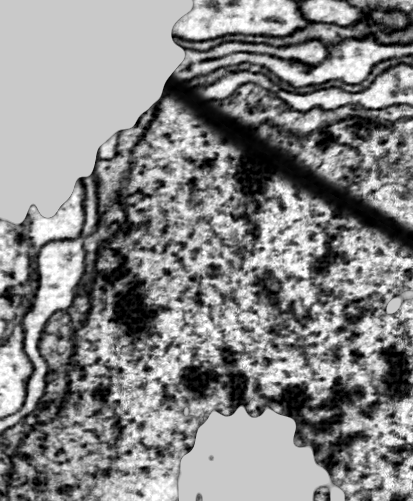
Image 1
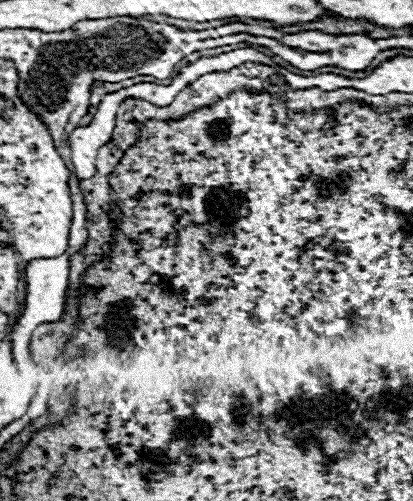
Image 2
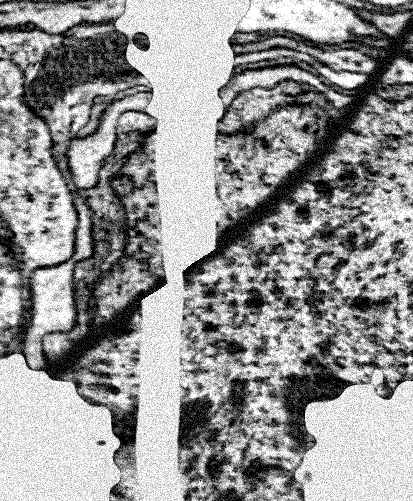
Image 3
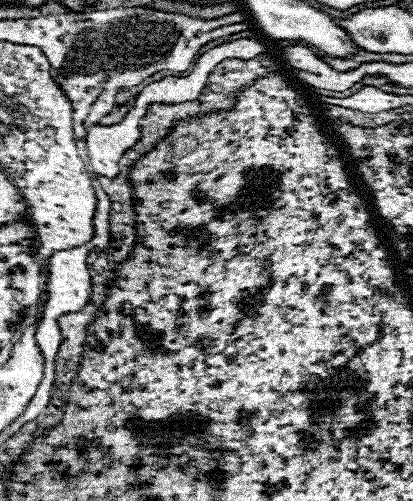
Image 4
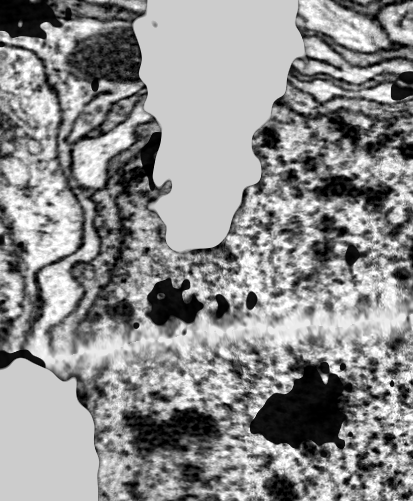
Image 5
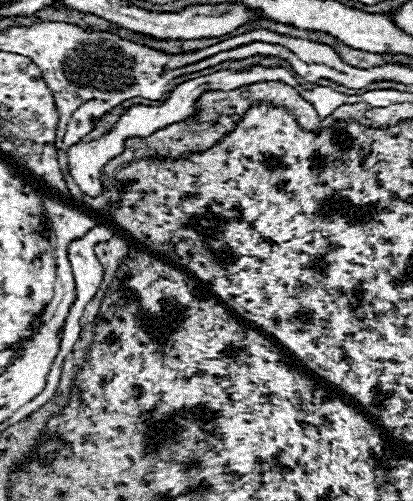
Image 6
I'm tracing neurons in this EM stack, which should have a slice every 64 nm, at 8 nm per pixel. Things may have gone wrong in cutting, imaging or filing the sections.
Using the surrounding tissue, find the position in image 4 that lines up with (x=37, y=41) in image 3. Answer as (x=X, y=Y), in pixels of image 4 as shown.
(x=57, y=28)

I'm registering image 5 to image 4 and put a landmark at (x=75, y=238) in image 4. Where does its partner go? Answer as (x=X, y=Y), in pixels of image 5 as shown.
(x=56, y=253)

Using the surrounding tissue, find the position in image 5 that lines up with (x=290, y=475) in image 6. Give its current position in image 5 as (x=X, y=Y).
(x=290, y=492)

